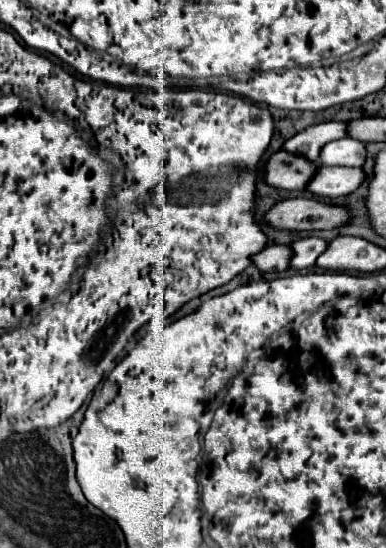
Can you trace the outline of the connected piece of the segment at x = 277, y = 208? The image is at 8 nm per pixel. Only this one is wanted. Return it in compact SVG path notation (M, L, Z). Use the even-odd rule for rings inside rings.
M309 198L281 200L273 204L265 214L269 226L281 230L331 230L345 224L347 218L347 208L327 206Z

